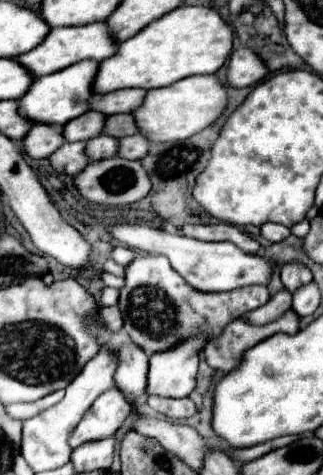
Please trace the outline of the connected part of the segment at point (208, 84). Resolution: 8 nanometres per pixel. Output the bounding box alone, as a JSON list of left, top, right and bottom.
[132,75,226,143]

